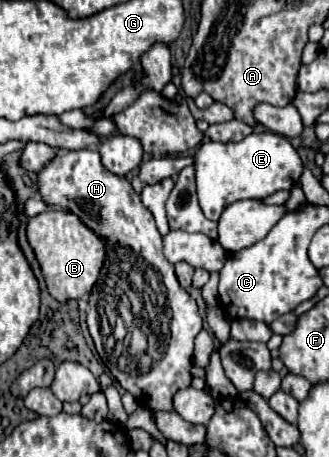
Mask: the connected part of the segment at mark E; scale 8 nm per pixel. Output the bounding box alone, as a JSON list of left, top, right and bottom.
[193,132,303,220]

